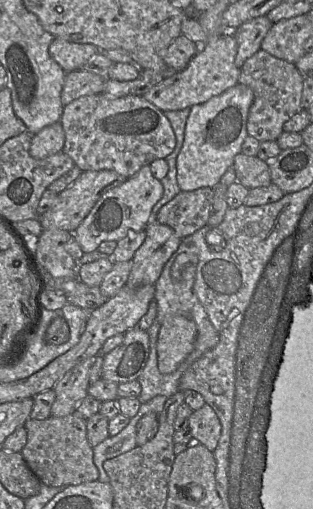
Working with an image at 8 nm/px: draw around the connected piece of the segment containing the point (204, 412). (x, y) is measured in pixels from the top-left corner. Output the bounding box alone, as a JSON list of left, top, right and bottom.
[188,403,221,452]

